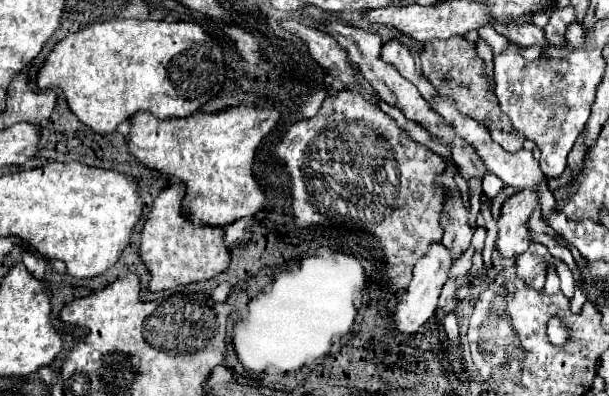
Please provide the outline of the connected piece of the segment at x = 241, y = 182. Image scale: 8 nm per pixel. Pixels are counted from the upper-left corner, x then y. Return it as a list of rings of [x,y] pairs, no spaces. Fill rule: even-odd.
[[[249,105],[165,121],[139,111],[129,117],[131,131],[127,135],[127,147],[137,163],[185,185],[183,213],[187,219],[195,225],[225,227],[263,209],[265,195],[251,175],[251,165],[261,139],[277,121],[277,109],[267,111]]]

